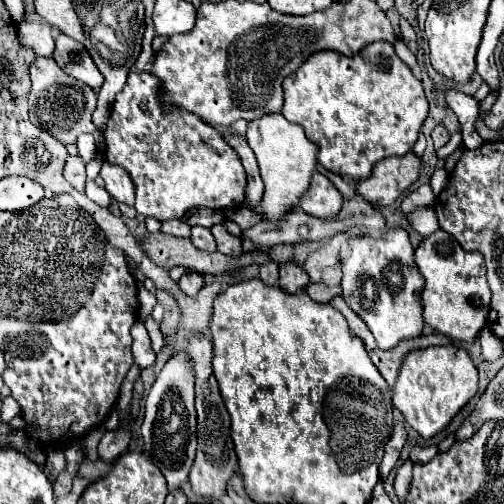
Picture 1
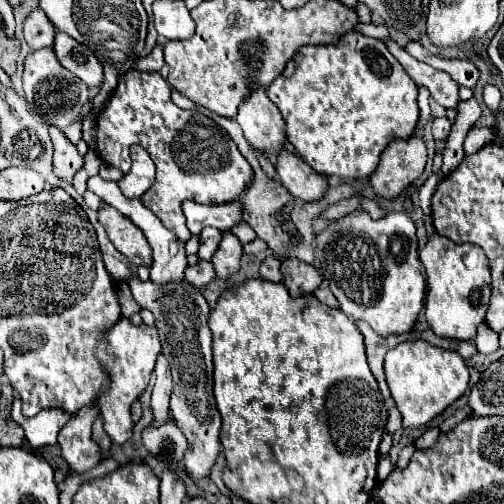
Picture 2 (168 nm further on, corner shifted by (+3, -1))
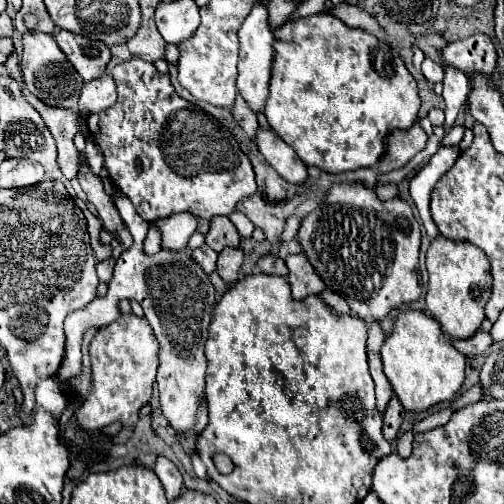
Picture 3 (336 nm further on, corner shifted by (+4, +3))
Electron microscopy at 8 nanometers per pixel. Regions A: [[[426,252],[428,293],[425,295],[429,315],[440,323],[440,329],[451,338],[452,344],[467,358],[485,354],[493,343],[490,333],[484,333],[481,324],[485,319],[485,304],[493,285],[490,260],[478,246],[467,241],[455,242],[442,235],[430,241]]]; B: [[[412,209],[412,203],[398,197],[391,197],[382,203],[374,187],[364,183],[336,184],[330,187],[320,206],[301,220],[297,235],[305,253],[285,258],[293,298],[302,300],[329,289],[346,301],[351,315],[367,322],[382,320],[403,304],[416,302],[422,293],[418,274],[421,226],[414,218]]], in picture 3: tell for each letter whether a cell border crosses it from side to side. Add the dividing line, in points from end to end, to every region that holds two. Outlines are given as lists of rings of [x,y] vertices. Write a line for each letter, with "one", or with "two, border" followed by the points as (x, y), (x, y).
A: two, border (480, 329), (478, 328), (467, 338), (451, 339)
B: two, border (305, 253), (314, 271), (325, 288)

